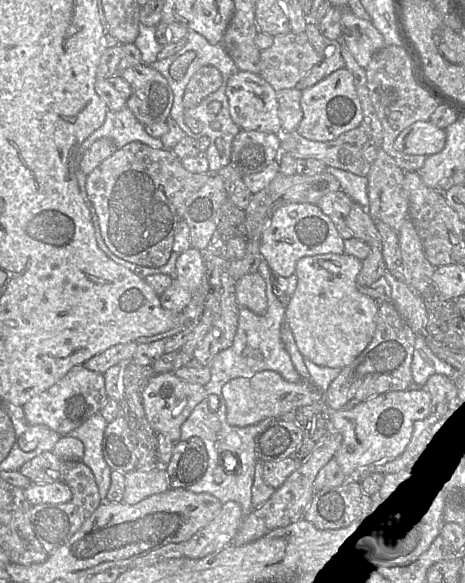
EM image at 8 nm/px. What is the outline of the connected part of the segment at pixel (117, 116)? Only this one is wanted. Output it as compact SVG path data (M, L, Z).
M128 107L119 111L108 110L103 125L83 142L83 152L96 140L103 137L112 139L117 149L134 141L144 143L153 148L165 149L159 138L154 138L147 134L144 125L138 121Z

